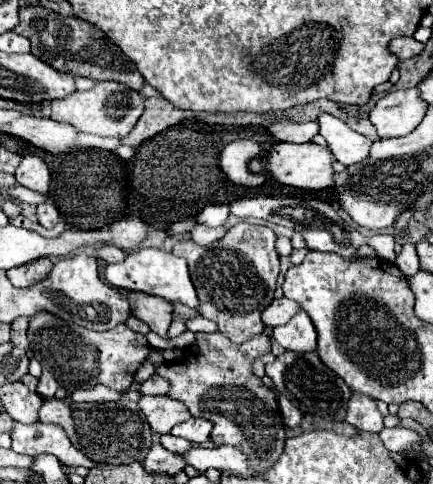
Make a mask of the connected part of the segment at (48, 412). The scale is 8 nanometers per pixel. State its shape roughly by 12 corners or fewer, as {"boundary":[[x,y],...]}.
{"boundary":[[138,390],[116,402],[44,398],[94,462],[144,462],[152,432]]}

